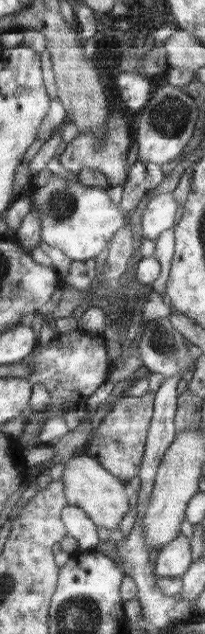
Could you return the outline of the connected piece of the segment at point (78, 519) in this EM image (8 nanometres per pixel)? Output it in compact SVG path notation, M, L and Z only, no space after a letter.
M70 504L64 510L63 518L72 538L80 544L80 550L95 550L98 544L102 542L102 536L98 532L98 524L84 508Z

